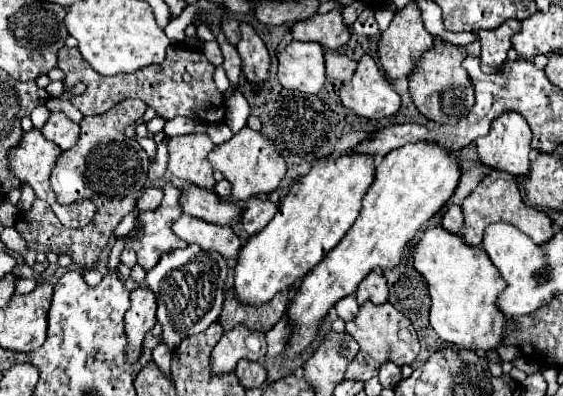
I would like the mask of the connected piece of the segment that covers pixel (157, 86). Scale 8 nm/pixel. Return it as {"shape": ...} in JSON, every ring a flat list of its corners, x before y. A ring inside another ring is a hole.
{"shape":[[171,44,167,48,167,56,161,64,153,64,141,68,131,74,117,74,117,76,101,76,91,68,89,62,79,54,77,48,61,48,59,50,59,68,65,72,65,90,71,90,77,82,87,86,85,94,71,98,73,106,79,108,85,116,97,116,111,110,115,104,127,98,139,98,147,106,157,110,157,116,171,120,175,116,187,116,191,120,203,118,205,124,223,122,225,118,225,96,217,90,213,82,215,66,205,58,201,50,191,50,187,46],[183,72,191,74,191,82,183,82]]}

